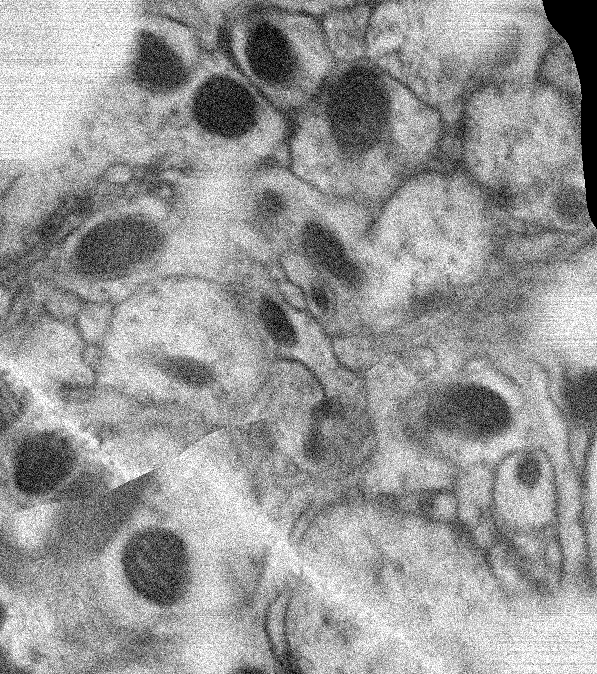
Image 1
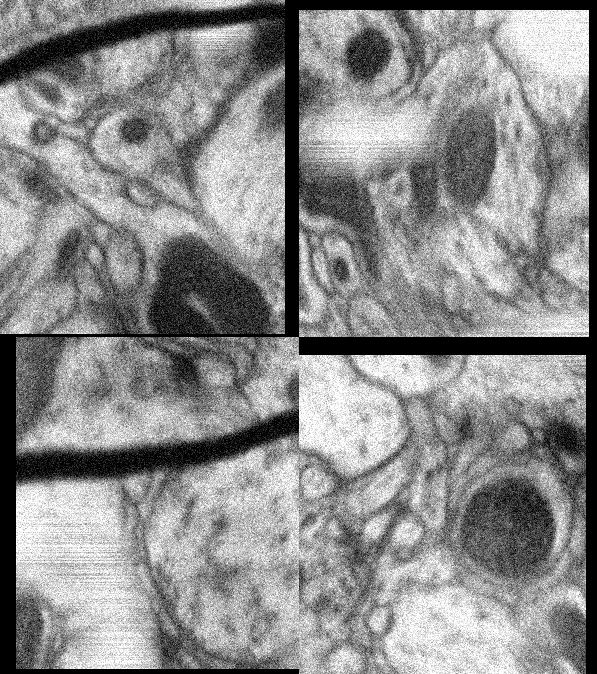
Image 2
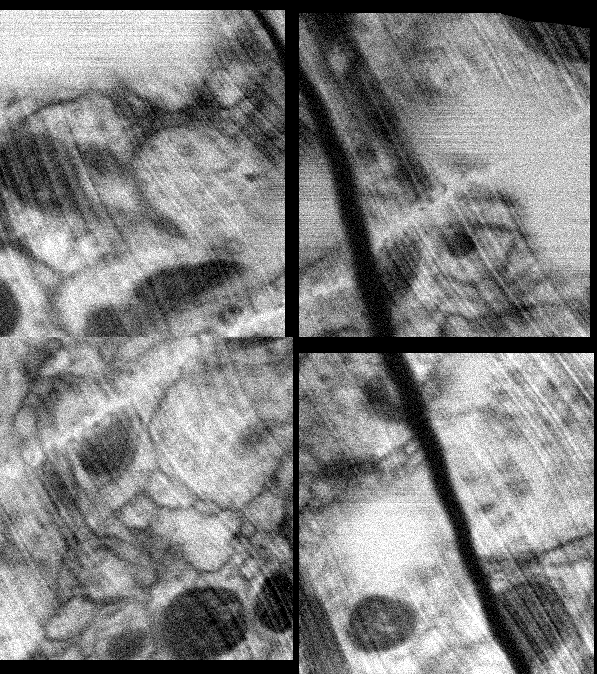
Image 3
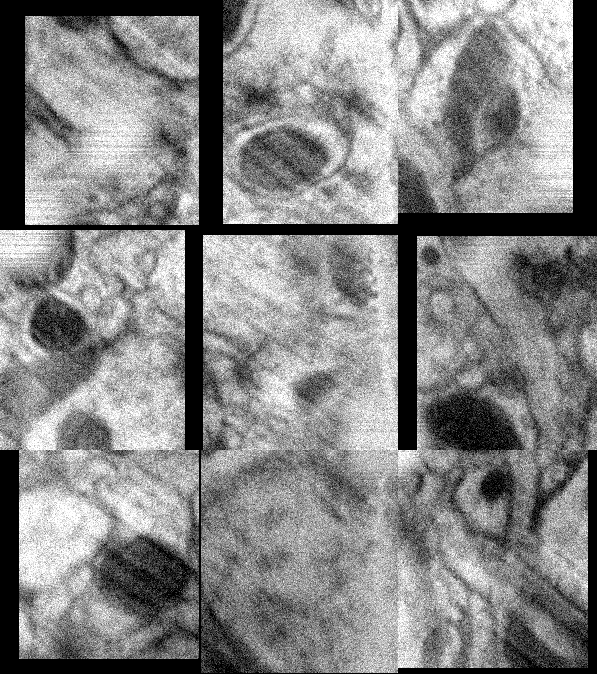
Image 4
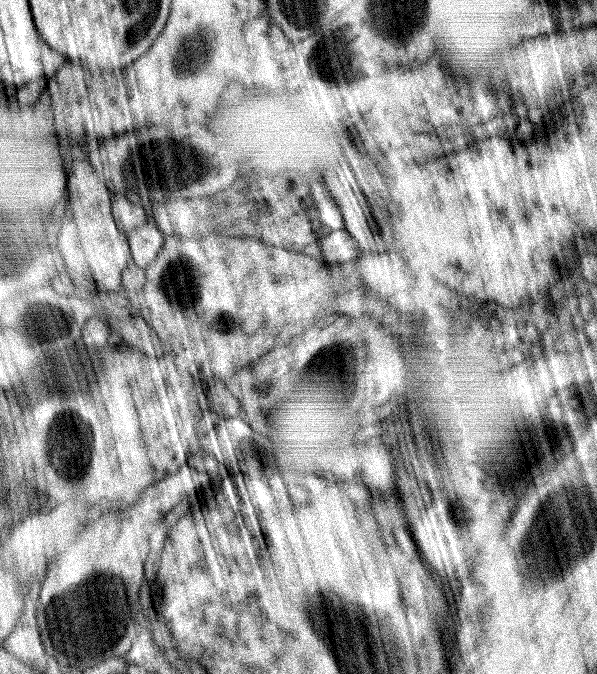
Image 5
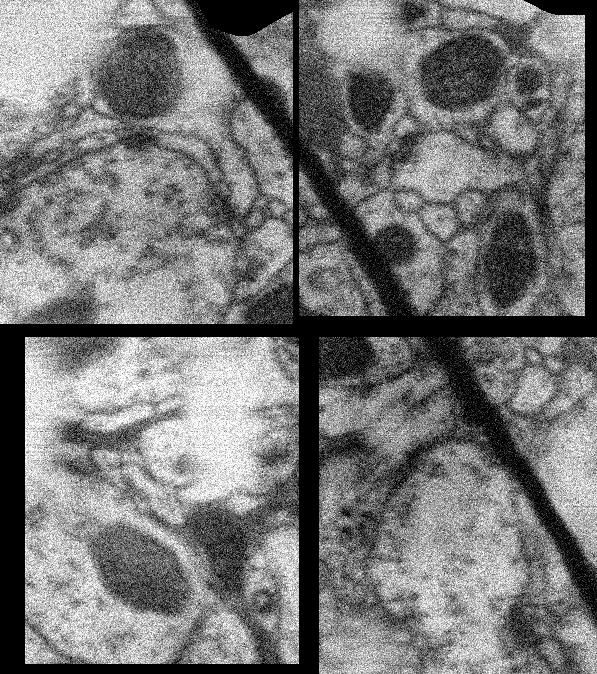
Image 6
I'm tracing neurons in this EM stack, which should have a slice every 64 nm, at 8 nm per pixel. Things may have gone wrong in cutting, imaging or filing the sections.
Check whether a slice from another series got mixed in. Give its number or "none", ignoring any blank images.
none

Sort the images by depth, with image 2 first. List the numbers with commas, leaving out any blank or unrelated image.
2, 4, 3, 1, 6, 5

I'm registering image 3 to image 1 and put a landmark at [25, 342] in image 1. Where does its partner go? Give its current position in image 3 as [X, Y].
[179, 556]

